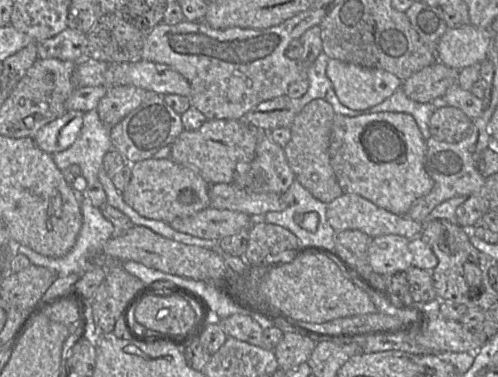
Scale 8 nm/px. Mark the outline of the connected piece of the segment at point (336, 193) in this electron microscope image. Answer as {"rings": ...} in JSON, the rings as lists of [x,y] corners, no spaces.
{"rings":[[[317,98],[307,103],[295,116],[291,126],[291,137],[284,152],[295,178],[315,198],[328,204],[343,194],[330,164],[330,132],[335,112],[326,99]]]}

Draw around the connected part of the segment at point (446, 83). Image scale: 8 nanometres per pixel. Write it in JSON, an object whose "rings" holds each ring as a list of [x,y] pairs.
{"rings":[[[434,62],[402,81],[400,88],[416,102],[441,101],[446,91],[457,83],[459,70]]]}

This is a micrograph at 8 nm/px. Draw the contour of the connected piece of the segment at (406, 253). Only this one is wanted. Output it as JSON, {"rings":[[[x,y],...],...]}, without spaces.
{"rings":[[[384,235],[372,239],[368,249],[369,264],[381,276],[406,272],[411,267],[409,239],[399,235]]]}

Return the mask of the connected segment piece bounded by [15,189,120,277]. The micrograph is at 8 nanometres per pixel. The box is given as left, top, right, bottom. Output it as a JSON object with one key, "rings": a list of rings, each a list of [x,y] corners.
{"rings":[[[86,189],[85,193],[81,194],[83,196],[81,202],[82,226],[74,247],[66,255],[59,258],[51,258],[41,255],[23,245],[15,245],[15,253],[25,255],[32,265],[54,270],[59,277],[67,276],[69,274],[83,275],[84,273],[96,268],[108,269],[111,266],[119,265],[120,262],[105,255],[103,252],[104,244],[112,237],[114,231],[113,224],[103,216],[100,208],[92,205],[92,202],[86,194]]]}

